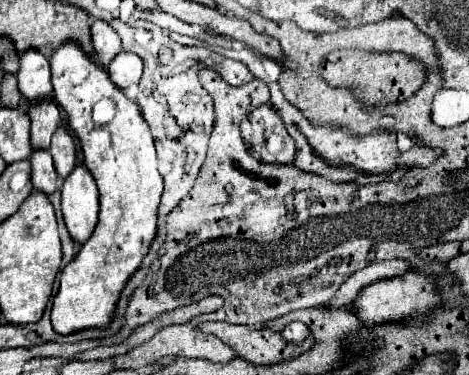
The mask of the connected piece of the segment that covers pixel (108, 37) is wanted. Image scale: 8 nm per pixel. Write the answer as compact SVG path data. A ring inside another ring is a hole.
M94 21L92 23L92 43L94 43L94 49L96 49L98 63L102 67L108 67L112 57L122 51L118 33L106 21Z

